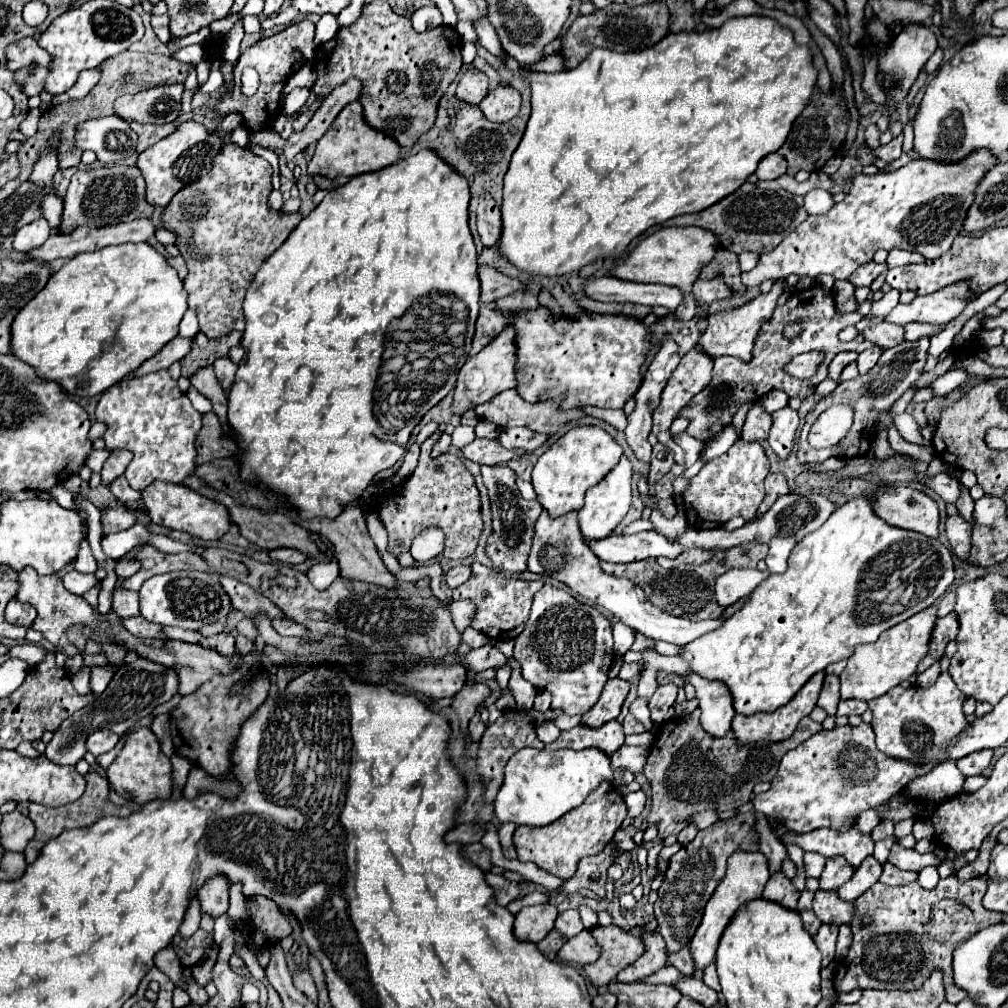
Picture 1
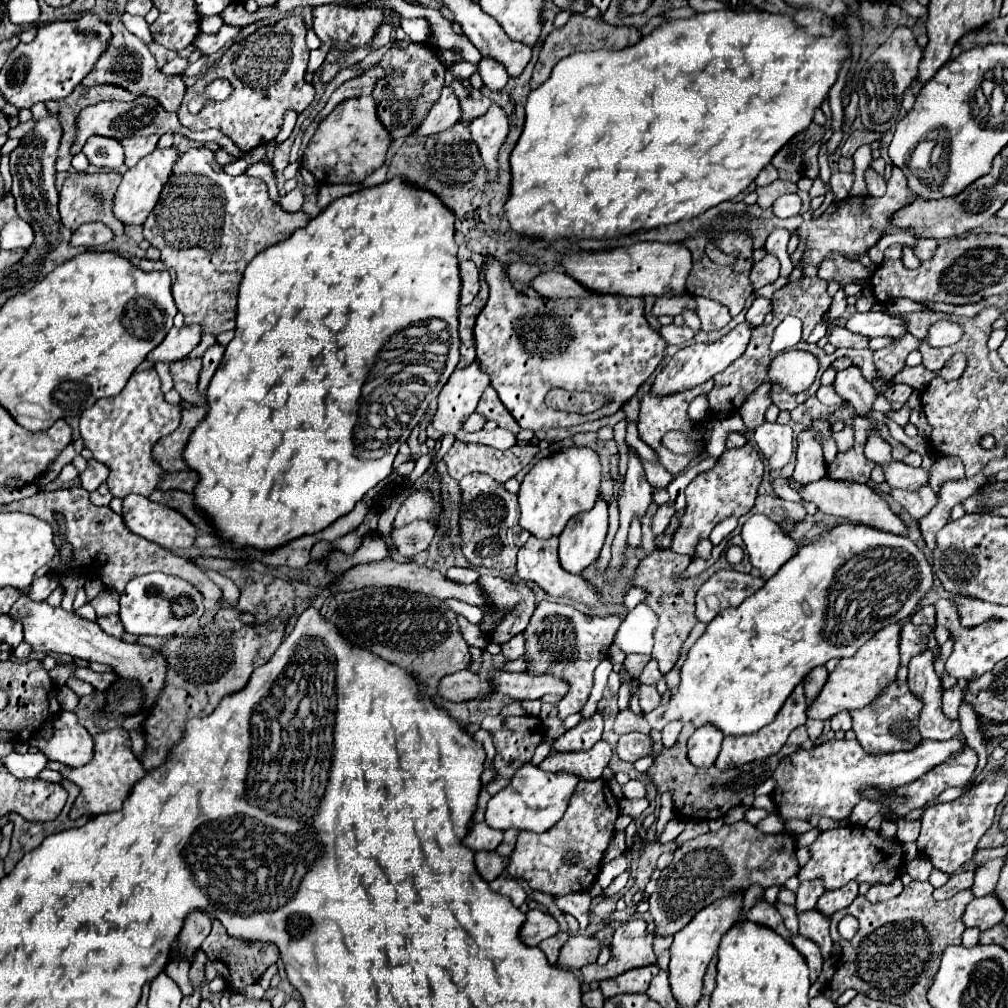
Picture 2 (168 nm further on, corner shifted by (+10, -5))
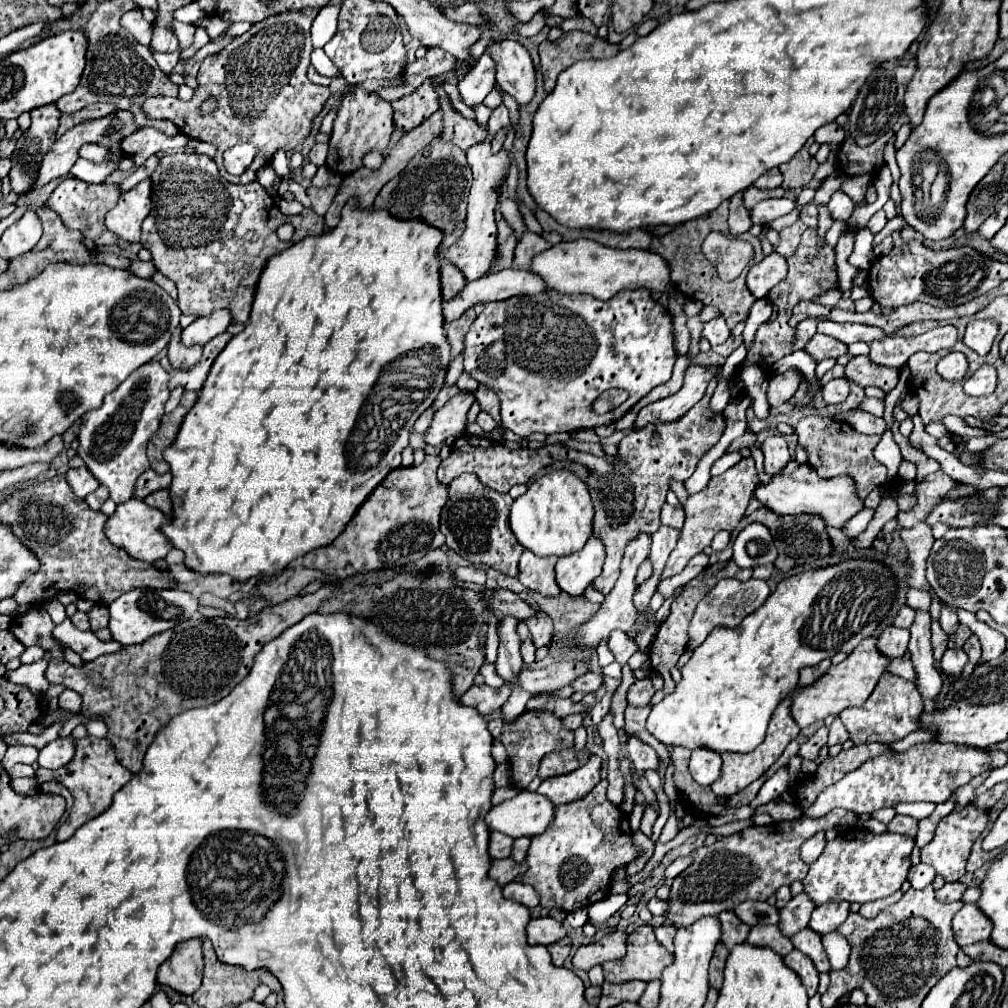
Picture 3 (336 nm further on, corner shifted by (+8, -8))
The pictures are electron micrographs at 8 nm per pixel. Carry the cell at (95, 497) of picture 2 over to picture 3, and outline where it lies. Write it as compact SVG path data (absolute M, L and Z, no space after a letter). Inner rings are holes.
M98 486L92 494L86 496L86 502L88 502L88 506L90 506L92 510L100 510L100 506L102 506L102 502L104 502L106 498L108 498L106 486Z

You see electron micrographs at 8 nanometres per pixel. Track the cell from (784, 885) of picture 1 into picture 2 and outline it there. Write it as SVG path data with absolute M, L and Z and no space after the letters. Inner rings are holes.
M764 899L760 903L754 903L754 907L748 911L746 919L754 921L754 923L760 923L760 925L766 925L766 927L772 927L784 939L790 939L790 931L784 927L784 921L780 919L780 913L776 911L774 903L768 903Z

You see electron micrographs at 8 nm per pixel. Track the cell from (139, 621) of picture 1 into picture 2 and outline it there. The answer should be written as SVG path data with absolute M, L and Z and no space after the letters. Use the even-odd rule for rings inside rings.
M108 615L108 617L104 617L104 619L98 619L98 625L108 633L108 635L112 635L112 637L116 637L116 639L122 639L124 637L124 625L120 623L120 617L118 615Z

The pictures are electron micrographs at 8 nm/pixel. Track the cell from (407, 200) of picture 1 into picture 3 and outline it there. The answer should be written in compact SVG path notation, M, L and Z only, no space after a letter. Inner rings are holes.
M352 200L342 210L340 224L334 230L322 236L306 238L268 260L256 288L256 298L246 328L240 334L232 336L226 348L218 354L202 390L198 392L194 408L190 408L190 414L186 414L186 418L182 420L174 446L168 446L164 450L164 458L172 474L172 484L168 490L172 496L174 514L170 522L162 526L162 534L170 540L174 548L184 552L186 568L200 574L228 574L234 582L246 582L250 578L270 580L278 576L290 562L300 556L306 556L308 550L322 548L334 542L334 538L342 534L342 530L346 528L358 506L368 498L368 494L384 480L390 470L400 466L400 452L404 446L408 446L412 426L418 416L436 400L436 394L444 384L444 374L450 358L450 346L442 328L442 294L436 258L440 242L442 232L434 226L426 226L426 222L422 220L396 220L386 210L360 210ZM394 360L406 360L406 372L390 374L392 364L389 363Z

